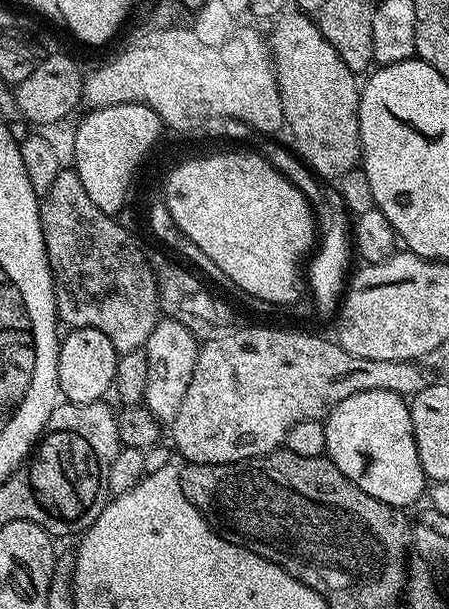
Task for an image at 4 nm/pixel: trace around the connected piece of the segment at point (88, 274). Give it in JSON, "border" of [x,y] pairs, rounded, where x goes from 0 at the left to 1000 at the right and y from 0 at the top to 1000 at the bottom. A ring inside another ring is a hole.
{"border":[[[138,276],[129,282],[127,294],[120,296],[116,309],[107,320],[94,325],[89,333],[89,366],[94,368],[94,388],[102,401],[102,414],[107,415],[107,432],[116,442],[116,460],[125,465],[125,514],[136,530],[145,529],[151,539],[209,539],[218,545],[227,545],[227,552],[236,552],[236,558],[245,558],[245,565],[254,565],[261,583],[281,578],[298,578],[301,575],[318,575],[334,558],[334,545],[343,545],[343,539],[361,525],[361,514],[354,499],[354,483],[347,478],[345,453],[339,438],[332,435],[332,425],[325,417],[312,412],[312,404],[298,392],[285,386],[285,378],[276,371],[258,366],[261,360],[247,351],[227,348],[227,342],[218,342],[218,335],[209,335],[209,328],[200,328],[200,320],[192,317],[192,307],[185,305],[183,296],[169,287],[167,278]]]}

